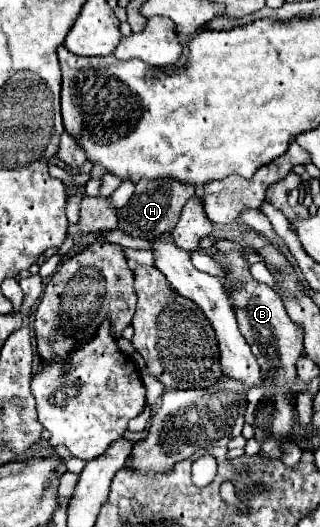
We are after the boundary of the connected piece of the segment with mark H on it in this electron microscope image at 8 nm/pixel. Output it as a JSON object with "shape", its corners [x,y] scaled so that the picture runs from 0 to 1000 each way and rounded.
{"shape":[[[431,345],[413,376],[400,387],[369,402],[375,421],[369,433],[400,440],[406,448],[431,452],[494,452],[506,444],[531,444],[531,436],[550,429],[563,414],[563,398],[575,395],[581,380],[594,380],[613,368],[613,353],[575,353],[569,345]]]}

